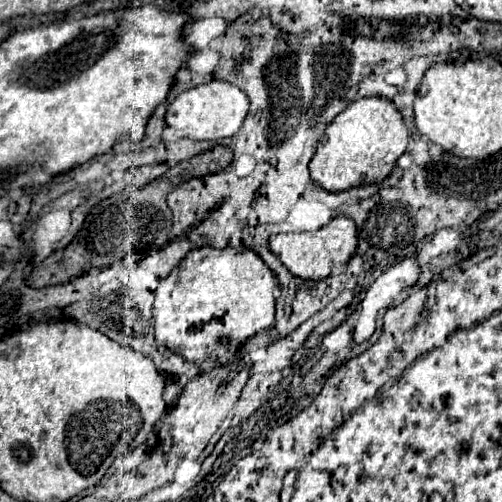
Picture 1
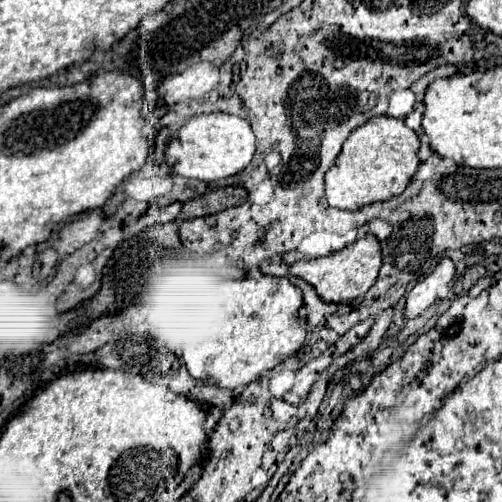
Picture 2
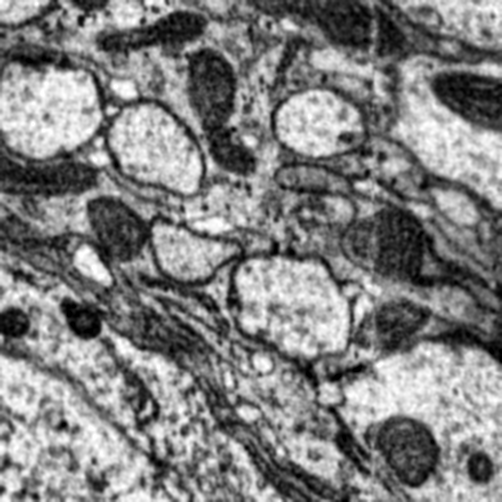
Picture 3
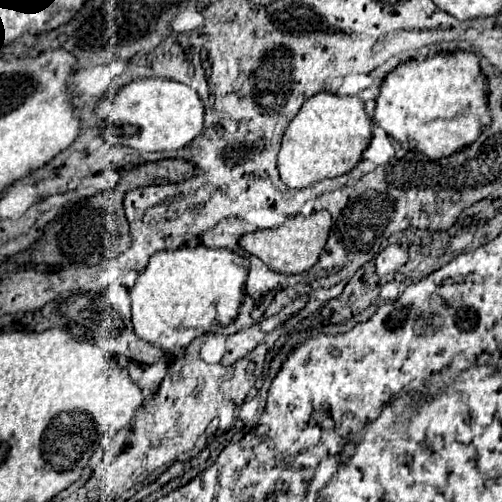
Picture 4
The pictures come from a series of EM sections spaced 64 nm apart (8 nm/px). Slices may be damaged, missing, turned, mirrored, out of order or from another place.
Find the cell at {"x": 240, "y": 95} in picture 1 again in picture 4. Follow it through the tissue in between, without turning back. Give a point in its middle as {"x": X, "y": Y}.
{"x": 166, "y": 115}

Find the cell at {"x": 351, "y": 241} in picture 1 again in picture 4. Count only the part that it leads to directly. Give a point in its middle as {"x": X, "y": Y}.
{"x": 292, "y": 248}

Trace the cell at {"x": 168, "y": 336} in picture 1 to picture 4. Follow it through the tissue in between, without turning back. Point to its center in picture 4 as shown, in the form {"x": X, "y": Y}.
{"x": 185, "y": 292}

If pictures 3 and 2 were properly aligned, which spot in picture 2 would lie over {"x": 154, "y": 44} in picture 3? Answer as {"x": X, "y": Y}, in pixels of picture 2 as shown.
{"x": 364, "y": 55}

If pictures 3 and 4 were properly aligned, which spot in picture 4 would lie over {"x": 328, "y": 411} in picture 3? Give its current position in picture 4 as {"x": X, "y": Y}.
{"x": 150, "y": 406}

